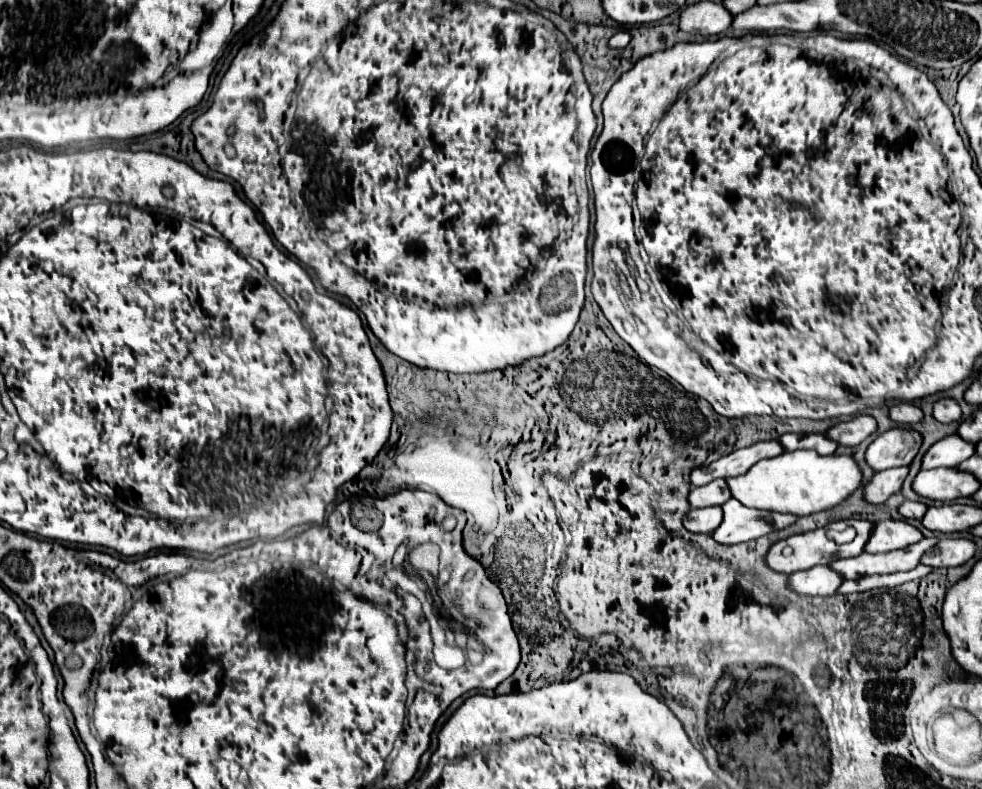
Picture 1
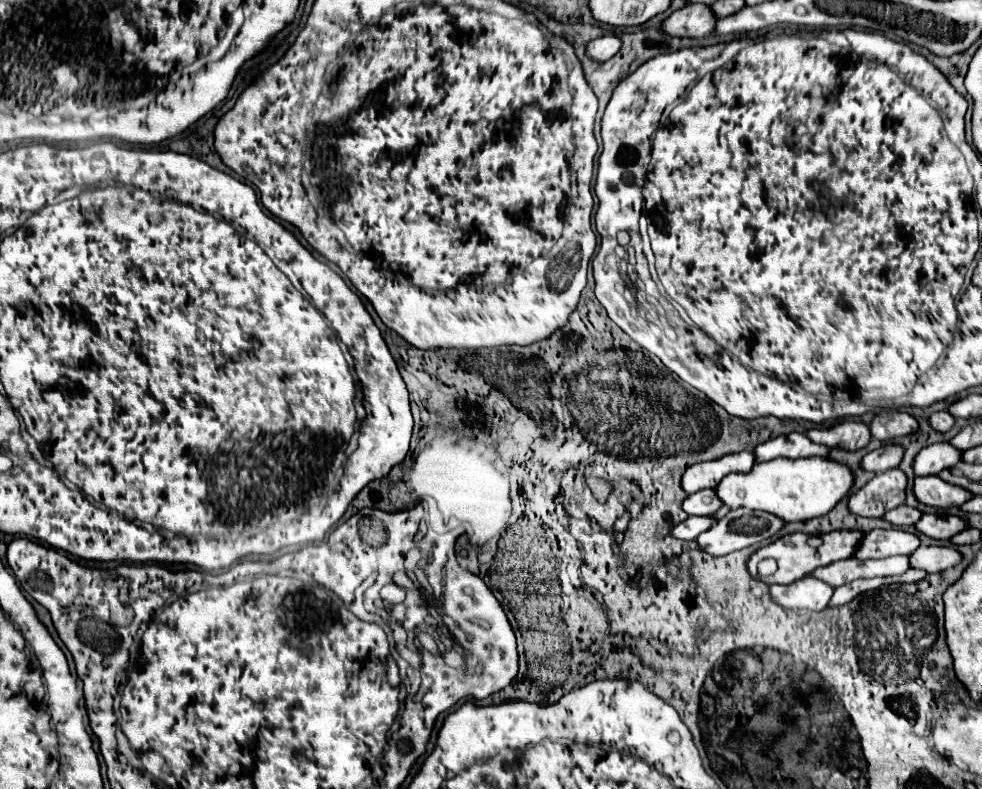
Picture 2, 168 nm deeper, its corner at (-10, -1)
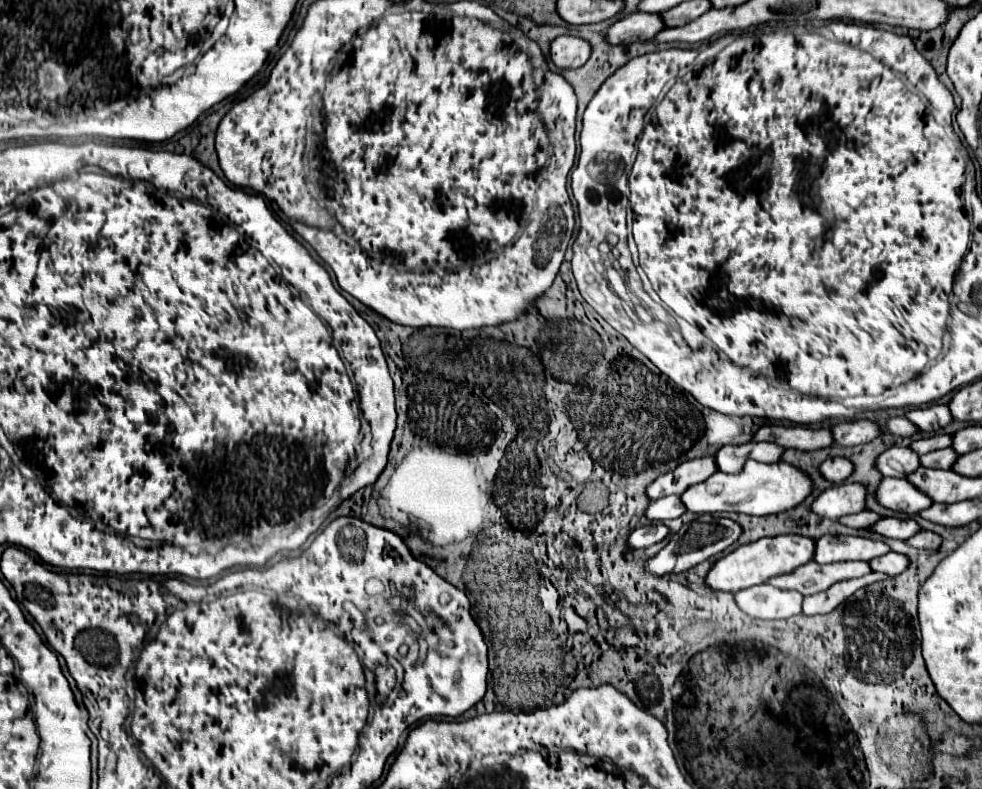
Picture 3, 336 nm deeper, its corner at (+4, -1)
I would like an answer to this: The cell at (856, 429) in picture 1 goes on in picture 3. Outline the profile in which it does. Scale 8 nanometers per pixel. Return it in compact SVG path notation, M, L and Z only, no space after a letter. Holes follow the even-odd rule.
M764 425L754 435L754 441L772 441L786 449L802 449L816 451L834 445L834 437L830 437L830 429L808 429L798 425Z

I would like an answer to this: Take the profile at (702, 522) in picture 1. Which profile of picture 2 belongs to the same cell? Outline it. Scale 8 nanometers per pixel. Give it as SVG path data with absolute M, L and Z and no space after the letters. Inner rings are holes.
M688 517L686 521L674 525L670 529L670 535L682 541L694 541L694 537L700 535L700 531L704 531L708 525L712 525L712 517Z

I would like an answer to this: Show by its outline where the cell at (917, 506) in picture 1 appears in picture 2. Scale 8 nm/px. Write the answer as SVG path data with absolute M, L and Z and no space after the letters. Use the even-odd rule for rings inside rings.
M900 505L900 507L884 513L882 519L888 521L888 523L892 523L892 525L896 525L896 527L902 527L902 525L914 525L920 515L922 513L918 509L908 507L908 505Z

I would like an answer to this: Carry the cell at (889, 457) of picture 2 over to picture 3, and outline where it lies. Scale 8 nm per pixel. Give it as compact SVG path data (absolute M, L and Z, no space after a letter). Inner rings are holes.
M832 457L826 459L820 465L820 471L826 479L834 481L834 483L842 483L844 479L850 477L850 469L854 469L854 465L850 465L850 461L846 461L846 457Z

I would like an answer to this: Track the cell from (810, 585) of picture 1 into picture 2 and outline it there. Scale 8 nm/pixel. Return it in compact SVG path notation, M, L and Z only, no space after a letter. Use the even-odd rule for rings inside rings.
M804 577L788 585L770 585L768 593L770 599L784 609L822 611L828 607L834 589L822 581L814 581L814 577Z

